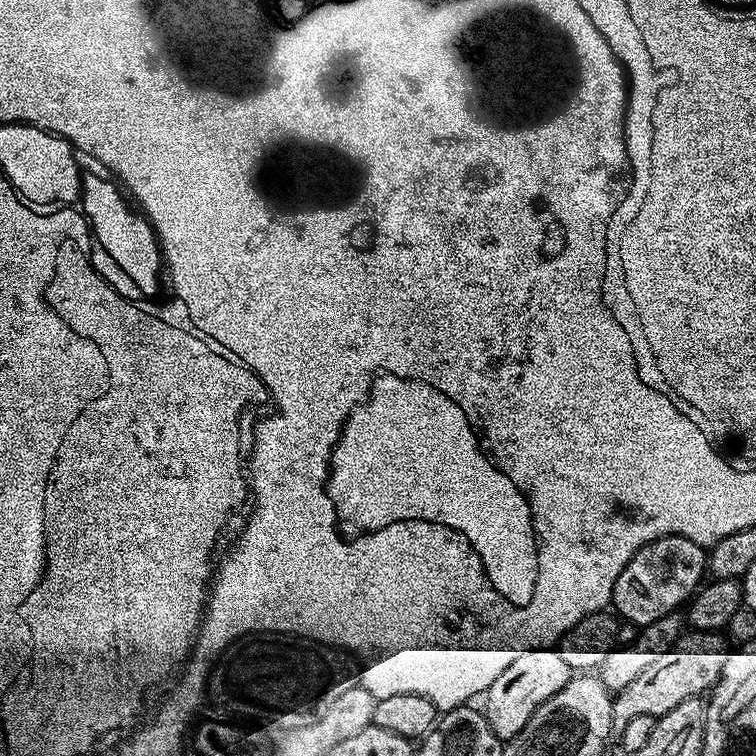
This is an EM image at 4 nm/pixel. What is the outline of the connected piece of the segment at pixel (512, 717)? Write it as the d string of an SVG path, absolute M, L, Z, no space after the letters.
M555 647L531 648L520 652L514 662L510 662L510 666L506 666L506 670L502 670L498 678L494 678L487 690L482 711L490 722L490 730L494 730L494 734L502 742L514 739L522 726L526 726L526 722L534 718L534 710L538 710L542 702L554 698L554 694L558 694L558 690L562 690L562 686L566 686L566 682L570 682L573 675L574 671Z

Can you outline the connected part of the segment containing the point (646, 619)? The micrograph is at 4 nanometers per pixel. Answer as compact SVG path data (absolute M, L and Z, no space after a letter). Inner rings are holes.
M663 536L646 546L642 546L626 562L626 570L618 574L612 591L611 607L615 609L627 623L643 626L654 622L663 616L671 616L677 611L676 607L683 605L701 587L706 576L706 552L699 544L695 544L687 536Z

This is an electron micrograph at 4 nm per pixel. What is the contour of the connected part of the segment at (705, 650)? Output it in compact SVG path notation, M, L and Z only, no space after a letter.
M695 630L681 635L676 644L666 650L666 654L659 656L647 670L642 670L642 674L638 674L638 678L634 678L634 682L630 682L626 690L615 693L612 702L613 737L619 738L622 730L626 730L626 722L631 722L634 718L662 717L674 710L678 702L686 702L695 696L703 697L715 688L730 651L730 645L722 637L720 632Z

